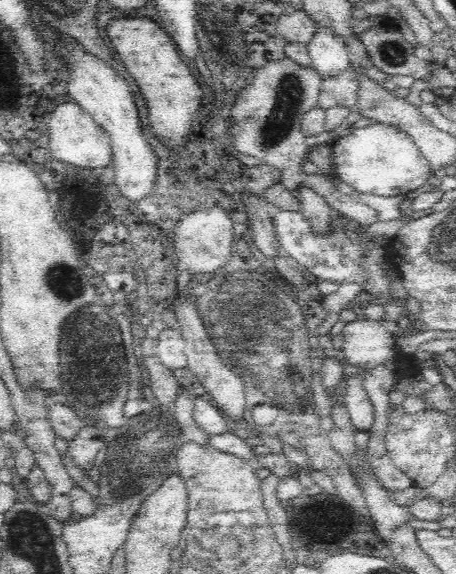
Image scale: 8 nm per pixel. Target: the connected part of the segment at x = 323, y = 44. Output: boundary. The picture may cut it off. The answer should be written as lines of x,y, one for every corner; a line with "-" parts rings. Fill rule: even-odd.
316,28
316,34
306,48
312,59
312,68
322,81
337,77
352,65
345,42
329,28

